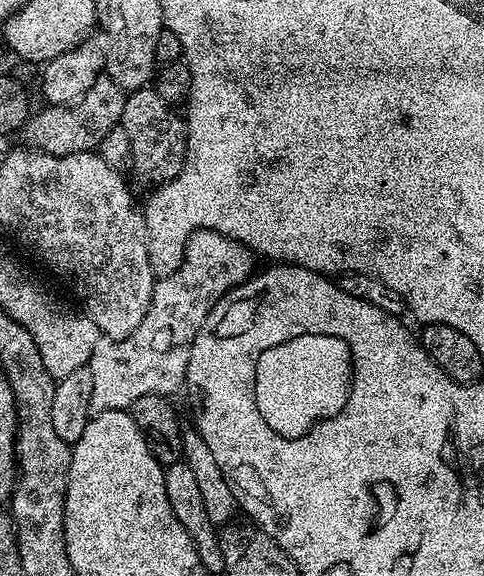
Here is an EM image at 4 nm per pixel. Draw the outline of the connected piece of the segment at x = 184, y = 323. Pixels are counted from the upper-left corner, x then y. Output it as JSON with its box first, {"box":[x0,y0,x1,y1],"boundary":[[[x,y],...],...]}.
{"box":[88,231,256,412],"boundary":[[[194,231],[188,237],[186,248],[182,254],[182,264],[170,275],[161,276],[152,289],[152,301],[148,305],[148,313],[140,325],[128,337],[123,339],[99,338],[96,349],[88,364],[92,373],[91,412],[125,411],[135,401],[136,397],[145,395],[173,396],[173,391],[181,392],[186,381],[188,357],[192,353],[192,341],[204,325],[208,313],[234,287],[239,287],[245,279],[255,274],[256,256],[249,247],[221,235],[218,231]]]}

